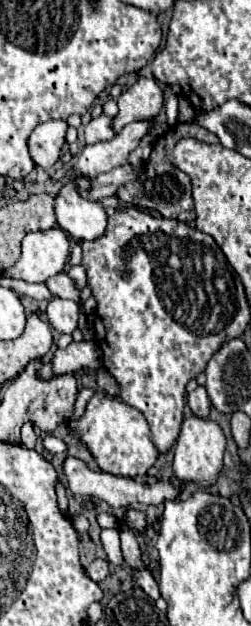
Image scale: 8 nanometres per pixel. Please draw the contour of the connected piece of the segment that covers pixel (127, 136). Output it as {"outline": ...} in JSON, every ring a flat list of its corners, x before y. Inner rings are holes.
{"outline":[[139,119,123,127,119,135,115,135,111,141,87,145,77,155,77,175,81,177,95,177,101,173,107,173,119,165,127,165,129,153,139,145,139,141,147,135,151,127,151,119]]}

